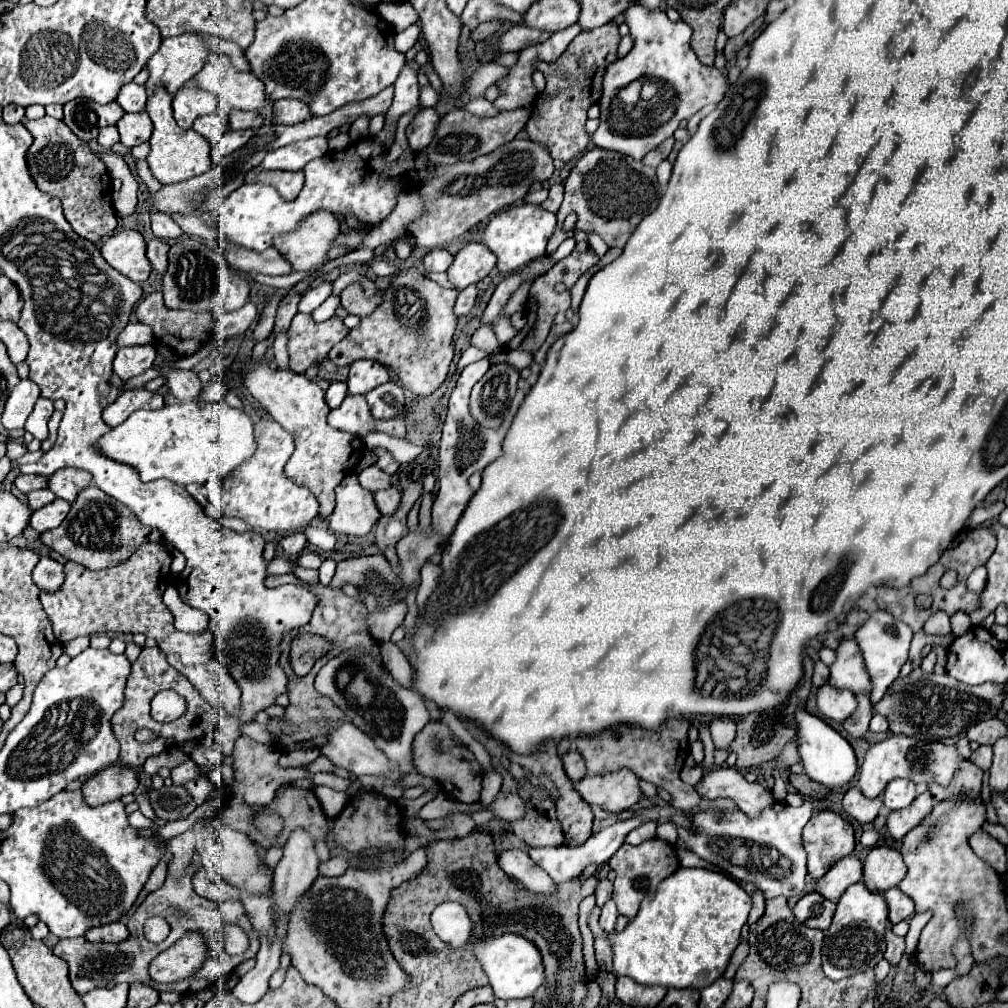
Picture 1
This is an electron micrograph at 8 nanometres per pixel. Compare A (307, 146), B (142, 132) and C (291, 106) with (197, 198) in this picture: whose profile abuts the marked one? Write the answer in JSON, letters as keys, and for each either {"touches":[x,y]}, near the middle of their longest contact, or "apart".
{"A":{"touches":[289,144]},"B":"apart","C":{"touches":[290,124]}}

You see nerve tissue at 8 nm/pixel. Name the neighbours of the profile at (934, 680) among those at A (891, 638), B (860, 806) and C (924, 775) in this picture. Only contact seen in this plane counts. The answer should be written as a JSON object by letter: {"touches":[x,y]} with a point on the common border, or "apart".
{"A":{"touches":[884,693]},"B":"apart","C":{"touches":[923,740]}}

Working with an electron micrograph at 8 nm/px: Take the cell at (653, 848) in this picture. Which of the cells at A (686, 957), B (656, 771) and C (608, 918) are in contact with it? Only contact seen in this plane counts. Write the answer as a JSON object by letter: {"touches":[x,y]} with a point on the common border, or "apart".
{"A":{"touches":[653,893]},"B":"apart","C":{"touches":[615,906]}}

